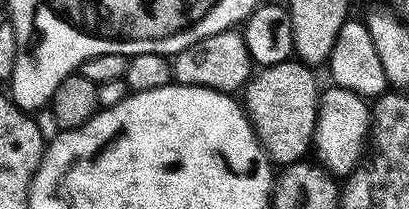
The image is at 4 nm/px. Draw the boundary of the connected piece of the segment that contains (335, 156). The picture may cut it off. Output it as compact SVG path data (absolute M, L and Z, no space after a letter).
M331 88L328 94L326 91L322 95L313 150L316 155L319 153L318 165L334 174L336 179L350 178L351 173L363 161L371 137L371 111L368 99L354 94L353 91Z

